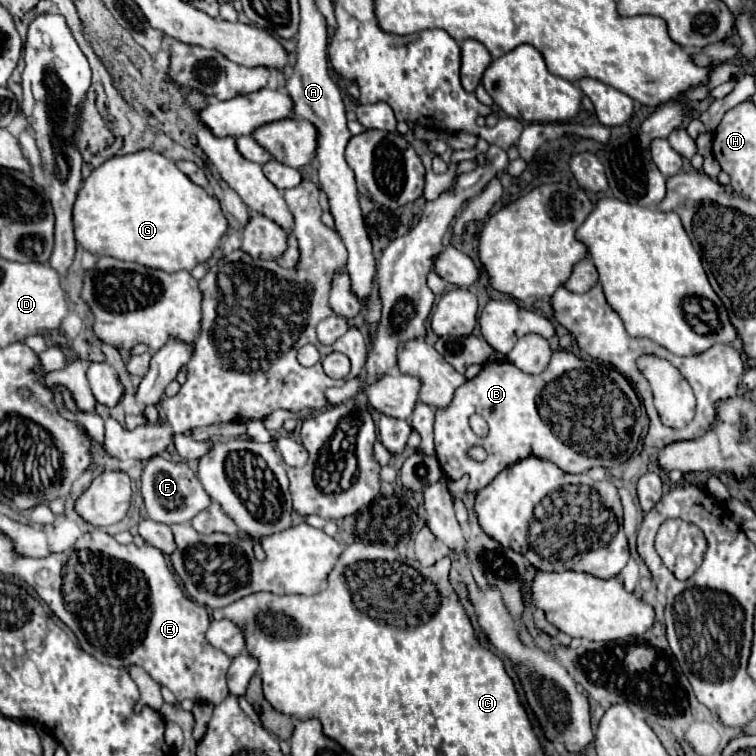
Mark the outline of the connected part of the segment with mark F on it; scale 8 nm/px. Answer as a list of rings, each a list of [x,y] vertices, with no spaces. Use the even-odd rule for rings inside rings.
[[[164,457],[148,459],[140,481],[142,481],[140,493],[142,493],[148,517],[158,523],[164,523],[164,525],[190,523],[200,511],[204,511],[212,503],[210,495],[204,491],[200,479],[198,479],[198,475],[186,463],[170,461]]]

